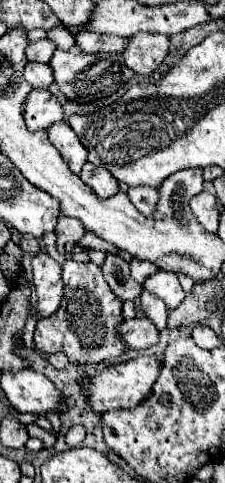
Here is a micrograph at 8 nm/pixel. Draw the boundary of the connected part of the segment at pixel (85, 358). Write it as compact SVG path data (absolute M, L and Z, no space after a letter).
M66 259L62 265L62 281L62 303L52 317L36 323L34 345L44 353L62 351L70 359L70 363L78 365L98 365L102 361L114 361L122 353L130 351L116 333L116 327L120 325L120 321L124 321L122 299L112 293L102 275L102 269L92 261L76 263L72 259Z

